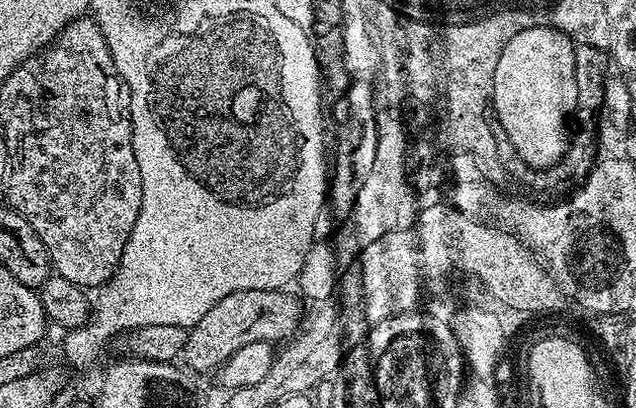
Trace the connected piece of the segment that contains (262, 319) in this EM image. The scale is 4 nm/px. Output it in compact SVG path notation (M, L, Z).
M284 289L234 291L234 295L226 295L218 299L218 303L214 303L214 307L210 307L210 311L206 311L206 315L202 315L202 319L198 319L198 323L188 330L186 347L182 354L182 361L185 361L183 364L193 374L212 373L215 369L217 372L227 363L230 355L246 347L246 343L263 341L280 343L291 338L302 325L301 298L295 292L294 294L288 292L292 291Z

